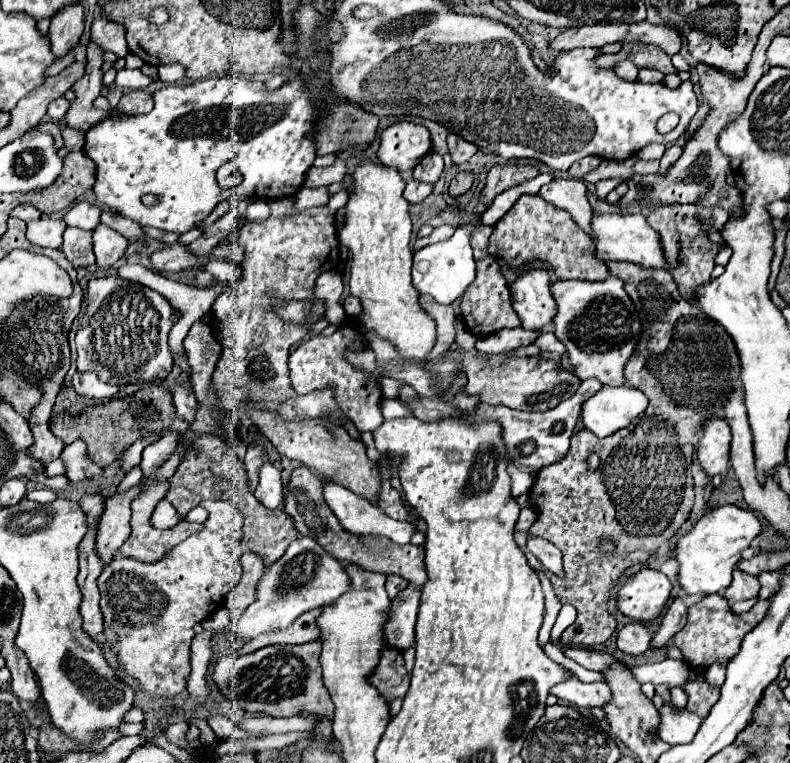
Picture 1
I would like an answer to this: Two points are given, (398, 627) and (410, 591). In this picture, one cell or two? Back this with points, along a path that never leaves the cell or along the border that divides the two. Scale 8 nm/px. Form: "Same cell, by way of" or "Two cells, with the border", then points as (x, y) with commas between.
Same cell, by way of (401, 621), (407, 606)

